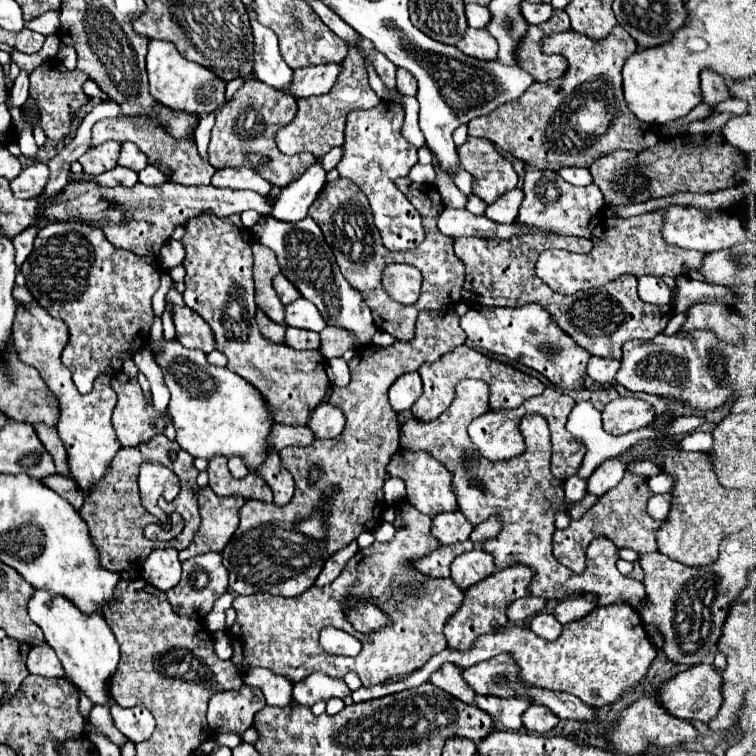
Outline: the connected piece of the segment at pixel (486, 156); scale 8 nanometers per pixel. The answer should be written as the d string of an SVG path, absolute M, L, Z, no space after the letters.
M468 138L458 148L462 166L472 174L472 192L486 204L496 202L502 194L516 188L518 176L512 164L498 154L486 138Z

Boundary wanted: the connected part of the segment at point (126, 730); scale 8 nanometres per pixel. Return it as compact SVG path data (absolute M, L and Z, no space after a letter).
M118 704L110 706L110 714L114 720L114 726L134 744L148 740L156 728L154 716L150 714L148 708L142 706L132 706L132 708L122 708Z

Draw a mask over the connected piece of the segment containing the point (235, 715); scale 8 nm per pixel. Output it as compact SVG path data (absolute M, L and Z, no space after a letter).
M242 686L238 690L224 690L224 692L218 692L210 698L210 706L208 706L208 724L210 724L210 730L214 734L244 734L246 728L252 726L252 720L254 720L254 714L260 712L262 708L266 706L266 700L264 700L264 694L258 690L258 688L250 688L250 686Z

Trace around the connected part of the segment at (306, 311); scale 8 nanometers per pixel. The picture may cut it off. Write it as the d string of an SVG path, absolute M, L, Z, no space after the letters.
M298 298L284 308L284 322L286 326L304 328L312 332L320 332L322 328L326 328L326 322L322 320L318 308L306 298Z

